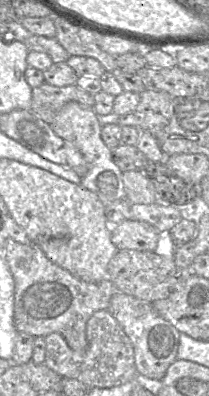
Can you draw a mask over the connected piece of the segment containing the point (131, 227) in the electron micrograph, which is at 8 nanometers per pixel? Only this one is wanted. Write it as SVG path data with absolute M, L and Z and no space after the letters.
M125 219L111 227L111 241L118 250L155 251L160 233L147 222Z

